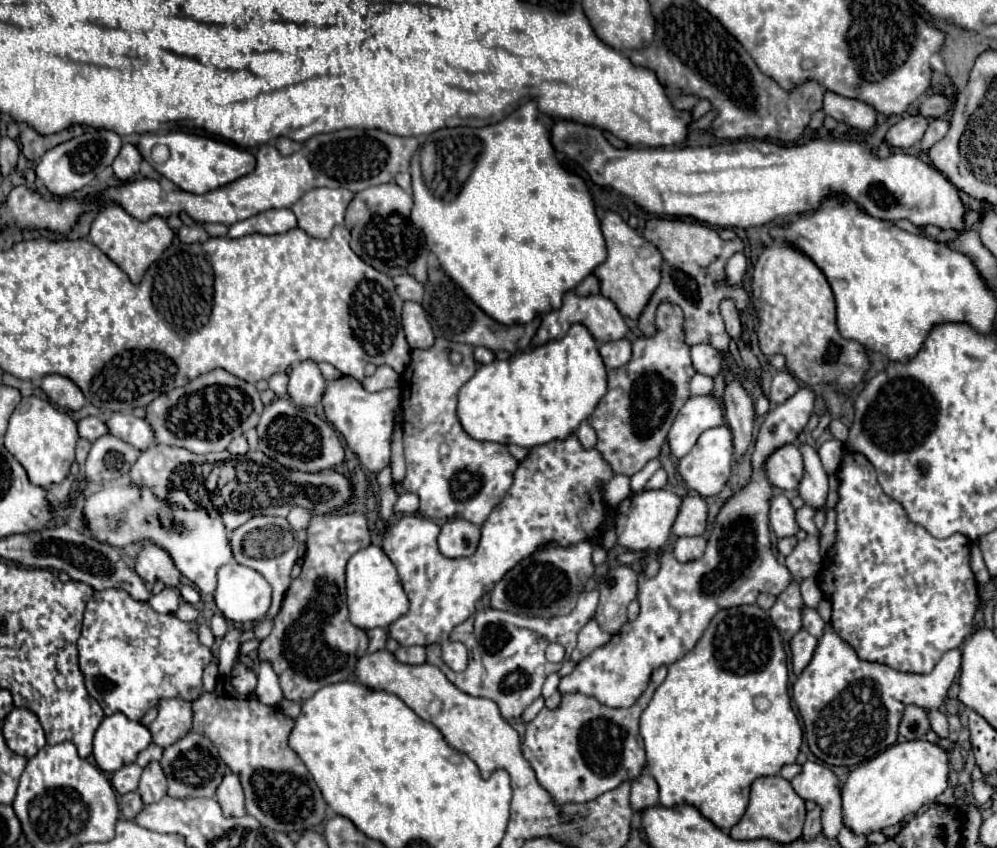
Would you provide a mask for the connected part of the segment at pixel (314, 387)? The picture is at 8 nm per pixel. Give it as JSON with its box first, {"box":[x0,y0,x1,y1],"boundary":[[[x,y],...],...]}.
{"box":[288,360,326,406],"boundary":[[[304,360],[290,370],[288,394],[296,406],[316,406],[326,390],[326,380],[314,360]]]}

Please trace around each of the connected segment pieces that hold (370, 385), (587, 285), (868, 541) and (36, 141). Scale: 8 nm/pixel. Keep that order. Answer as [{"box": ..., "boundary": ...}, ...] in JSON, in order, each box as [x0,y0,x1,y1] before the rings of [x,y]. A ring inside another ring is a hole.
[{"box":[362,364,398,392],"boundary":[[[382,364],[376,368],[376,372],[372,376],[362,380],[362,386],[368,392],[380,392],[384,388],[394,388],[394,386],[398,386],[398,374],[390,366]]]},{"box":[574,274,600,296],"boundary":[[[594,274],[586,276],[586,278],[582,280],[582,286],[578,284],[578,286],[574,288],[574,292],[576,292],[578,296],[590,296],[590,294],[598,294],[598,292],[600,292],[600,288],[598,288],[598,280],[594,280]]]},{"box":[818,452,980,674],"boundary":[[[848,452],[842,458],[842,466],[840,466],[840,500],[836,504],[836,514],[838,514],[838,532],[836,532],[836,544],[832,554],[826,558],[824,570],[818,574],[820,580],[820,588],[824,592],[824,596],[830,596],[832,600],[832,628],[840,634],[842,640],[846,640],[858,654],[860,660],[868,660],[868,662],[880,662],[886,664],[894,670],[900,672],[914,672],[914,674],[930,674],[934,670],[934,666],[938,664],[938,660],[942,658],[944,652],[952,650],[952,648],[960,648],[960,644],[966,640],[966,636],[970,636],[970,632],[974,630],[974,614],[978,610],[980,604],[980,596],[978,596],[978,584],[976,578],[970,570],[970,540],[966,540],[966,536],[962,534],[952,534],[944,540],[938,540],[934,536],[930,536],[930,532],[926,532],[922,526],[910,522],[906,518],[904,508],[892,500],[890,496],[886,496],[876,480],[876,470],[874,466],[856,452]]]},{"box":[20,124,84,160],"boundary":[[[22,124],[20,126],[20,146],[22,146],[22,154],[28,158],[28,160],[38,160],[40,156],[44,156],[50,148],[74,138],[74,136],[80,136],[84,130],[82,126],[72,126],[68,130],[62,130],[58,134],[50,134],[50,136],[40,136],[38,132],[34,132],[28,124]]]}]

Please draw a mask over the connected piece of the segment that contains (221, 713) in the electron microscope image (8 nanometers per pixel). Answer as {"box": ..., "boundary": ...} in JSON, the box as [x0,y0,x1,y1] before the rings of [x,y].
{"box":[192,678,326,832],"boundary":[[[220,678],[214,692],[202,692],[202,696],[192,702],[192,712],[192,730],[212,740],[226,766],[240,776],[246,794],[246,812],[250,816],[254,816],[262,826],[268,826],[278,832],[304,832],[322,822],[322,818],[326,816],[326,802],[320,794],[320,788],[316,786],[314,778],[310,776],[298,754],[288,748],[288,738],[294,728],[292,718],[288,718],[280,708],[264,706],[256,698],[256,694],[238,694],[228,678]]]}

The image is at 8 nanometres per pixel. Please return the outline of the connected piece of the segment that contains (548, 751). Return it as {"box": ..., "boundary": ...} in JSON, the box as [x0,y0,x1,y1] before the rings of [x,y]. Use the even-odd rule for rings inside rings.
{"box":[522,666,666,804],"boundary":[[[666,666],[656,668],[646,692],[630,708],[608,708],[590,696],[564,694],[556,710],[542,708],[540,714],[526,724],[522,754],[554,804],[590,802],[620,786],[624,780],[634,780],[642,772],[646,754],[638,720],[664,678]]]}

